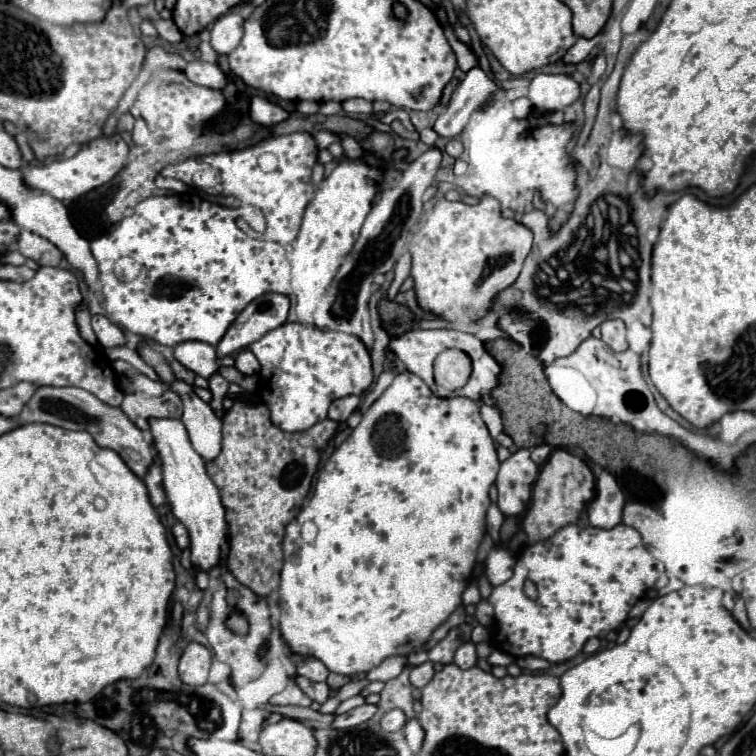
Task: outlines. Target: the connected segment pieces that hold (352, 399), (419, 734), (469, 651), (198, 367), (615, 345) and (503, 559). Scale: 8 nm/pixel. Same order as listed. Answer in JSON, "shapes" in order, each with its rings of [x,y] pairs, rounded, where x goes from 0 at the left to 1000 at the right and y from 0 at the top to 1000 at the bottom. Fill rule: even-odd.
{"shapes":[[[[464,521],[464,524],[454,524],[448,529],[443,529],[435,540],[435,553],[446,556],[446,558],[459,558],[462,548],[475,537],[475,524]]],[[[552,950],[538,952],[538,958],[533,960],[533,968],[536,968],[536,976],[538,976],[538,984],[541,984],[544,995],[552,997],[557,984],[560,984],[560,963],[557,963],[554,952]]],[[[615,849],[615,852],[610,852],[610,854],[604,857],[604,862],[602,862],[599,876],[602,876],[607,884],[612,884],[612,886],[628,881],[628,876],[631,876],[628,852],[626,852],[626,849]]],[[[250,450],[231,458],[231,474],[258,495],[276,500],[290,489],[284,458],[263,450]]],[[[800,423],[795,431],[795,447],[816,466],[829,460],[827,450],[827,429],[821,423]]],[[[655,725],[644,735],[644,743],[642,743],[644,767],[652,775],[671,770],[679,762],[679,749],[681,749],[681,735],[673,728],[668,728],[668,725]]]]}

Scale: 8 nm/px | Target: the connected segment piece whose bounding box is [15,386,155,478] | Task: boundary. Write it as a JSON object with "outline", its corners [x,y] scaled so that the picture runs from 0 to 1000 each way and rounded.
{"outline":[[[52,511],[20,556],[28,558],[28,561],[57,558],[57,561],[81,563],[81,566],[89,566],[89,569],[112,569],[123,577],[123,582],[134,593],[152,595],[163,606],[163,611],[184,632],[189,632],[194,627],[194,619],[205,611],[202,590],[197,585],[192,585],[189,571],[171,556],[171,550],[160,540],[142,537],[139,532],[134,532],[128,524],[123,524],[120,519],[115,519],[110,513],[99,513],[99,511],[86,511],[86,513]]]}

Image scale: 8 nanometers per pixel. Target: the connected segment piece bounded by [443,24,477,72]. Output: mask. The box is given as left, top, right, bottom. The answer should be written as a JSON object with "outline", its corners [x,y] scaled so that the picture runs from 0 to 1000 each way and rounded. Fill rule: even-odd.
{"outline":[[[586,32],[586,40],[589,40],[589,48],[591,48],[591,53],[594,53],[594,58],[597,58],[597,63],[599,63],[602,74],[604,74],[607,90],[610,90],[612,95],[618,95],[620,90],[626,90],[626,87],[631,85],[631,74],[626,71],[626,66],[620,66],[612,56],[604,53],[604,48],[602,48],[602,42],[599,42],[597,34]]]}

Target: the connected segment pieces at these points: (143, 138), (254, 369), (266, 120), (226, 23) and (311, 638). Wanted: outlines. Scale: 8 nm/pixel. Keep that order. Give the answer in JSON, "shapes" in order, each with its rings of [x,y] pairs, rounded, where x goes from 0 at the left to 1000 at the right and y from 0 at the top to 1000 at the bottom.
{"shapes":[[[[181,156],[181,159],[179,159],[179,169],[176,169],[176,188],[179,188],[181,193],[189,193],[189,190],[194,188],[194,183],[197,183],[194,164],[192,164],[189,156]]],[[[319,463],[313,471],[311,471],[311,487],[319,492],[319,495],[343,495],[345,484],[343,484],[343,476],[340,471],[332,466],[332,463]]],[[[337,127],[332,132],[332,156],[340,159],[343,164],[348,164],[348,167],[356,167],[356,164],[366,164],[369,159],[377,159],[380,148],[372,140],[358,138],[351,130]]],[[[300,16],[300,21],[292,21],[279,34],[279,61],[287,71],[303,71],[316,61],[316,53],[321,50],[321,24],[311,16]]],[[[544,492],[525,495],[520,508],[480,548],[478,558],[472,561],[472,566],[467,566],[462,579],[438,601],[438,606],[419,630],[411,659],[401,667],[396,683],[377,701],[374,714],[377,746],[372,754],[372,775],[369,775],[369,780],[374,780],[369,833],[374,847],[385,854],[385,860],[398,868],[422,870],[435,889],[454,894],[488,889],[491,884],[504,878],[512,868],[522,865],[538,868],[549,860],[557,860],[560,852],[573,839],[573,833],[581,831],[604,802],[610,802],[615,770],[628,749],[628,728],[634,725],[636,712],[642,706],[642,677],[649,667],[647,643],[655,638],[657,622],[660,622],[657,595],[636,553],[634,534],[628,534],[623,526],[581,526],[565,513],[565,508],[554,497]]]]}

